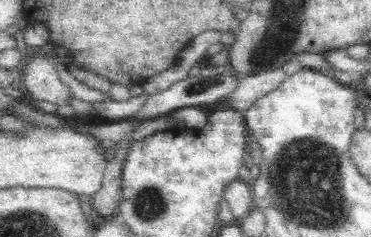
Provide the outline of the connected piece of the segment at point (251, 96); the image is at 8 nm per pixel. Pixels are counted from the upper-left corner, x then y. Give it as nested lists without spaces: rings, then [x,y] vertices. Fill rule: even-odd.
[[[283,68],[242,75],[238,89],[227,99],[228,107],[244,114],[254,106],[259,97],[274,91],[286,76]]]

